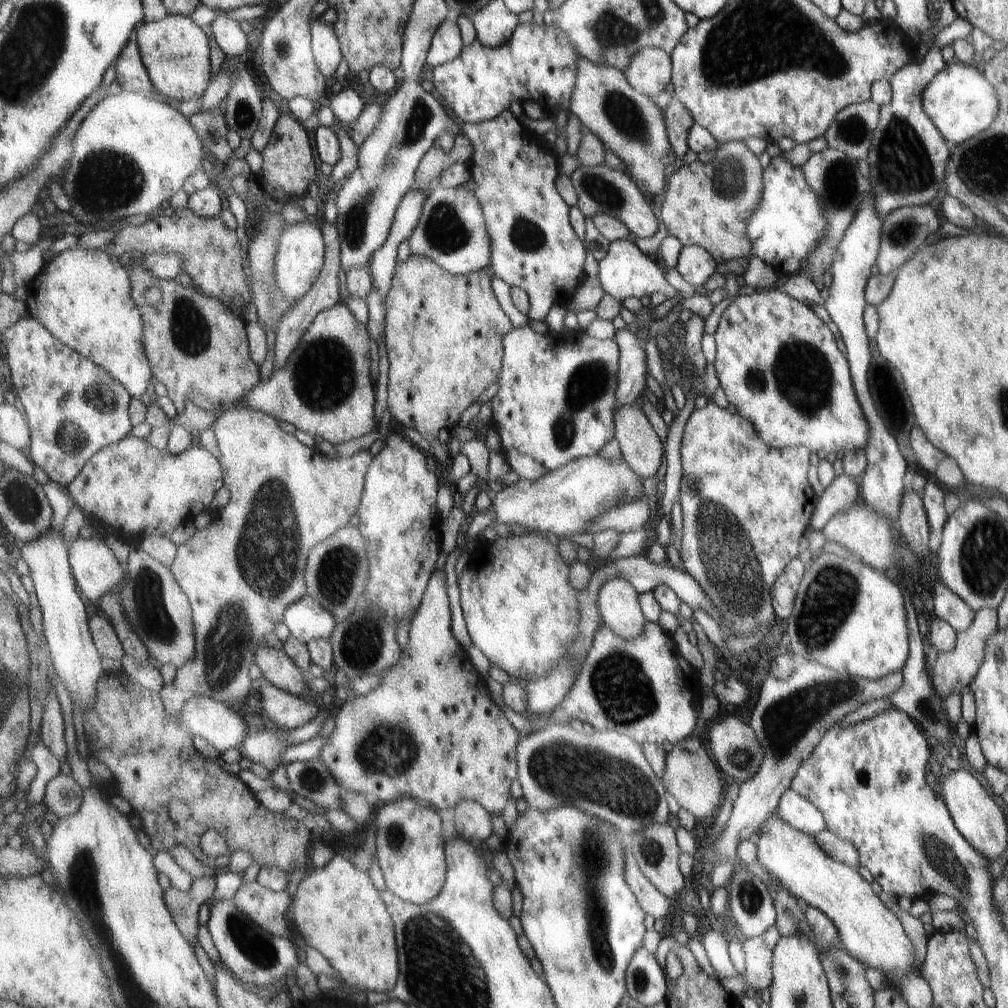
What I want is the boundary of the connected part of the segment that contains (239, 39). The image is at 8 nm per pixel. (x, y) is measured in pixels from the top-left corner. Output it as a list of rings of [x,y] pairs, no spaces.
[[[223,13],[215,19],[211,28],[215,40],[227,56],[244,58],[250,34],[245,34],[238,22]]]

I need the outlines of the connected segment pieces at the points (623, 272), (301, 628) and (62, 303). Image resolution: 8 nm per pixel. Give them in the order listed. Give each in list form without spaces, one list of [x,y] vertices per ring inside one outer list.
[[[620,240],[610,243],[605,258],[599,262],[599,273],[597,275],[600,278],[603,290],[621,302],[631,298],[631,296],[639,299],[645,298],[645,296],[652,297],[655,293],[664,294],[668,299],[679,296],[679,291],[667,282],[665,269],[659,264],[655,256],[643,254],[633,244],[633,241]]]
[[[308,594],[286,610],[283,623],[290,634],[302,643],[308,643],[313,639],[329,641],[337,628],[337,622],[331,612],[321,607]]]
[[[81,246],[63,251],[45,264],[43,270],[33,280],[25,284],[23,297],[31,317],[43,324],[71,350],[107,369],[115,380],[121,381],[126,386],[133,399],[147,394],[148,388],[153,384],[154,372],[144,345],[143,315],[132,295],[130,274],[117,256],[111,256],[101,249]]]

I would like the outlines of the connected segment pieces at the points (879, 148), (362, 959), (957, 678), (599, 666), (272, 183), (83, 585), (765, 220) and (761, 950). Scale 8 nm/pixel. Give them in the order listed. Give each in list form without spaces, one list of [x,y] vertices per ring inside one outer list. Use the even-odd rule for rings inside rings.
[[[957,16],[931,38],[932,45],[920,64],[909,62],[888,80],[892,97],[889,104],[879,107],[878,123],[865,158],[869,167],[867,190],[872,194],[875,210],[881,218],[893,209],[927,205],[937,196],[937,190],[943,187],[943,170],[949,158],[950,145],[923,112],[921,94],[931,79],[945,68],[940,48],[956,39],[964,39],[972,28],[969,22]]]
[[[337,854],[323,870],[309,873],[299,885],[293,898],[289,919],[294,930],[301,930],[305,940],[324,954],[342,974],[343,980],[354,989],[365,992],[390,992],[396,987],[400,975],[398,940],[391,914],[383,902],[382,892],[371,882],[367,872],[357,870],[348,858]]]
[[[980,608],[973,613],[971,624],[965,630],[956,633],[954,649],[951,652],[936,654],[930,681],[941,700],[951,693],[959,692],[962,686],[967,686],[971,682],[982,663],[984,642],[996,631],[996,624],[996,609]]]
[[[651,621],[646,622],[646,629],[642,635],[639,635],[636,639],[625,640],[622,636],[619,636],[609,625],[601,625],[600,629],[596,632],[592,647],[588,650],[586,657],[584,658],[583,666],[580,673],[577,676],[577,680],[574,682],[573,688],[568,692],[568,695],[563,699],[563,702],[560,704],[560,707],[553,711],[551,714],[542,714],[535,715],[532,719],[531,715],[524,715],[515,712],[512,708],[505,706],[503,710],[506,712],[507,718],[511,721],[511,724],[514,725],[516,729],[522,734],[522,736],[533,734],[534,732],[539,732],[544,728],[547,728],[553,723],[569,725],[571,718],[577,718],[583,720],[583,722],[589,722],[593,724],[597,730],[619,730],[621,734],[627,734],[631,736],[633,740],[636,740],[640,745],[645,743],[655,743],[659,746],[663,746],[665,742],[670,742],[673,746],[678,742],[685,740],[688,736],[696,734],[697,726],[697,710],[695,707],[699,706],[700,702],[700,683],[699,683],[699,670],[693,668],[683,656],[679,653],[679,649],[674,644],[673,638],[669,634],[665,634],[657,623],[652,623]]]
[[[291,113],[282,114],[275,125],[271,140],[263,152],[264,166],[257,175],[262,187],[276,199],[287,201],[289,195],[305,196],[313,192],[313,180],[317,176],[313,148],[307,130]]]
[[[104,534],[100,537],[79,537],[69,549],[75,580],[91,605],[96,605],[102,596],[125,581],[124,568],[106,543]]]
[[[782,153],[771,157],[763,170],[763,192],[747,220],[747,236],[754,256],[771,266],[778,276],[799,273],[827,227],[824,204],[809,188],[800,167],[789,163]]]
[[[776,926],[768,928],[755,938],[745,939],[741,943],[744,955],[744,968],[741,971],[746,987],[755,990],[768,988],[772,981],[771,957],[776,942],[781,938]]]

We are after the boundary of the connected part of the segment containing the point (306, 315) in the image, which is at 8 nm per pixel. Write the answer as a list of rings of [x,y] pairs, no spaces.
[[[337,220],[334,223],[324,221],[321,227],[326,242],[326,266],[323,267],[322,274],[315,281],[314,287],[300,301],[297,301],[290,311],[282,316],[282,320],[275,331],[275,366],[277,369],[284,369],[287,366],[293,352],[301,344],[304,334],[309,330],[317,316],[341,303],[341,300],[339,300],[339,270],[342,266],[342,242]]]

